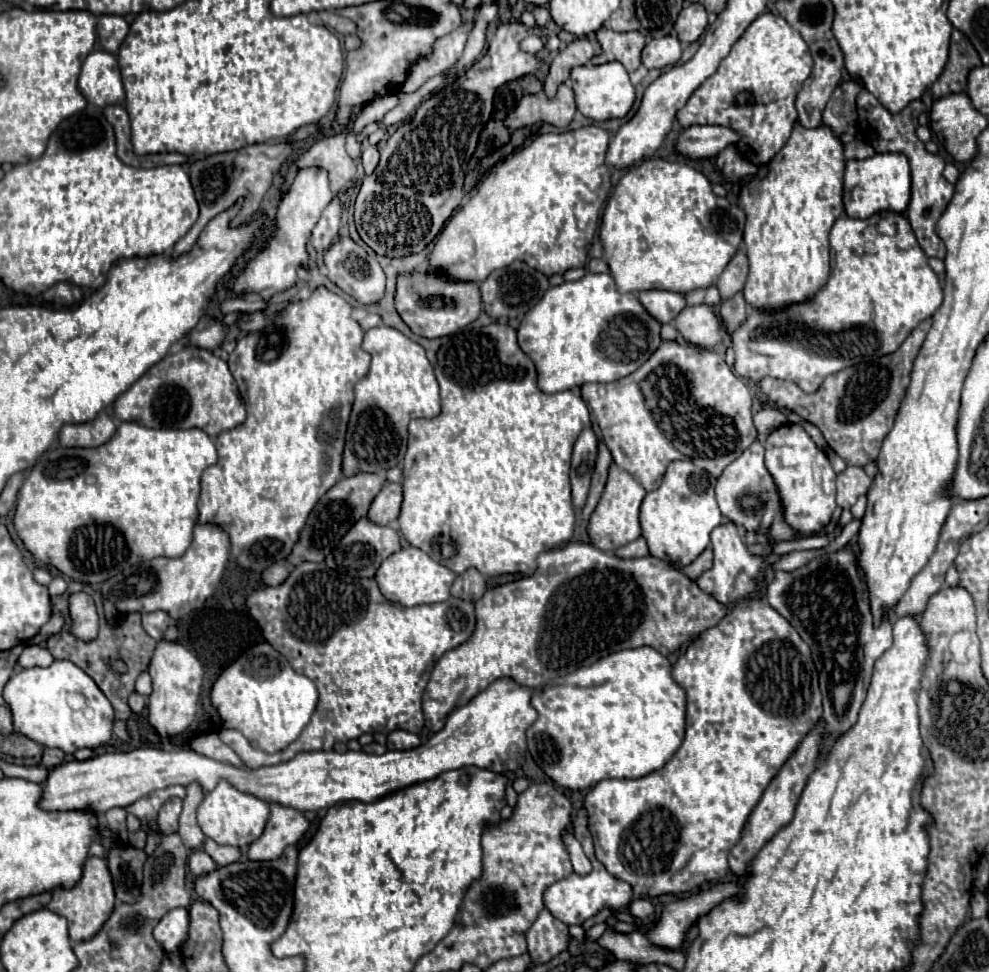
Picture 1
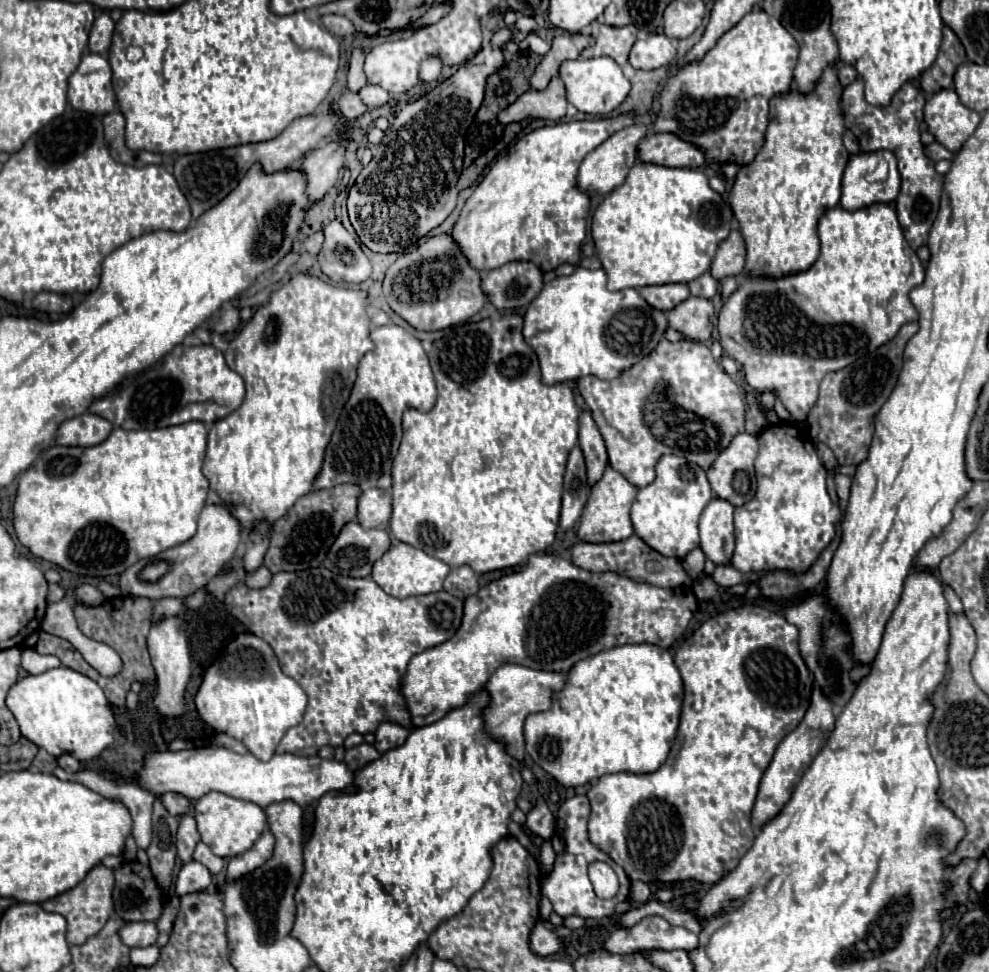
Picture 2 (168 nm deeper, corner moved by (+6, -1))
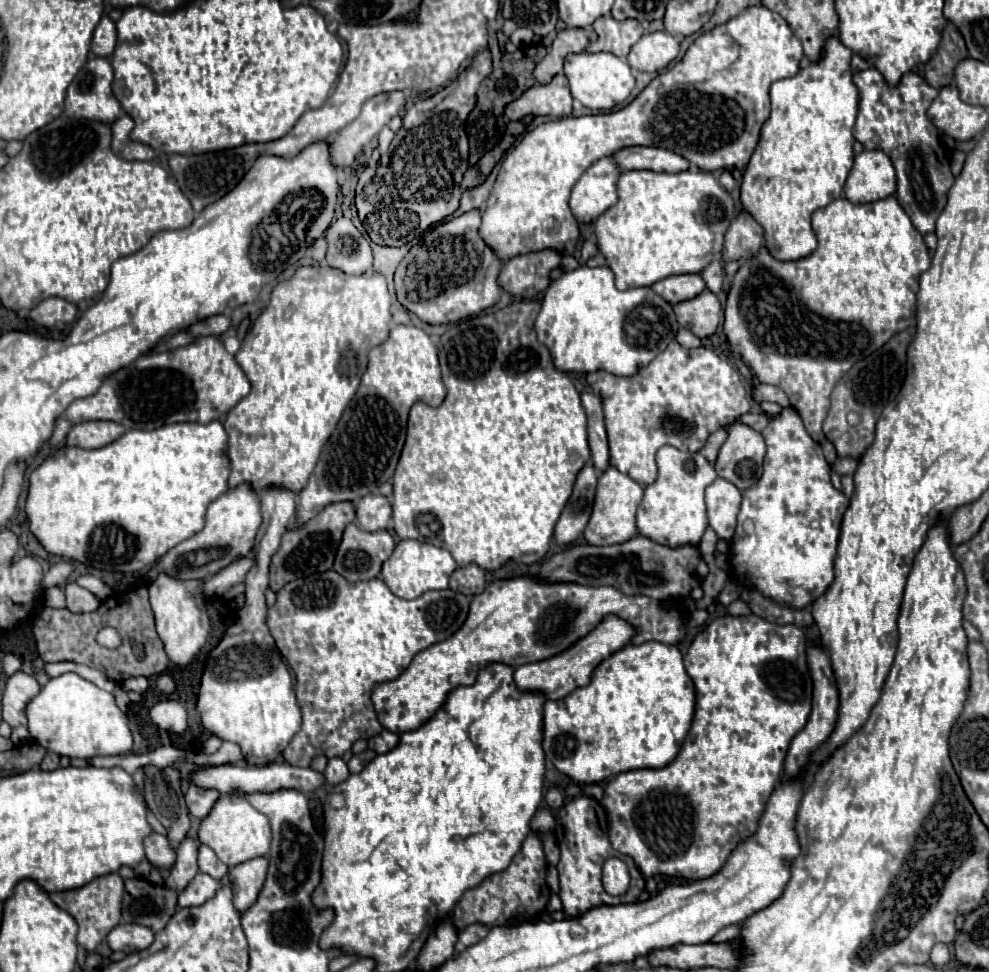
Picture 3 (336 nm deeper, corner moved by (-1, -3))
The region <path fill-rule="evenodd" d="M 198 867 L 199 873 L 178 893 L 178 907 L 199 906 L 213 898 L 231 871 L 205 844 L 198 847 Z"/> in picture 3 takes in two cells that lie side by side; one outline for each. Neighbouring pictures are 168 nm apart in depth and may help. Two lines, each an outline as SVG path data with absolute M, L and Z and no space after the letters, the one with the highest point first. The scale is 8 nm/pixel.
M200 844L198 847L198 867L200 872L204 872L220 882L223 882L227 878L228 872L231 871L205 844Z
M204 872L196 874L186 886L185 890L178 893L178 907L199 906L213 898L223 882L211 878Z

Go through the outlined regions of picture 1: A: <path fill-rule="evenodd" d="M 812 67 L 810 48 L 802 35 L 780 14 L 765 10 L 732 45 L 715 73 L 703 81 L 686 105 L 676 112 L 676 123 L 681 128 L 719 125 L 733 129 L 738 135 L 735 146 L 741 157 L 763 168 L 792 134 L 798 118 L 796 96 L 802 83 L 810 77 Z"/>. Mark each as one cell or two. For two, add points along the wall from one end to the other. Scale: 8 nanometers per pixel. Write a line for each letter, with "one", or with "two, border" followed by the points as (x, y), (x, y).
A: one

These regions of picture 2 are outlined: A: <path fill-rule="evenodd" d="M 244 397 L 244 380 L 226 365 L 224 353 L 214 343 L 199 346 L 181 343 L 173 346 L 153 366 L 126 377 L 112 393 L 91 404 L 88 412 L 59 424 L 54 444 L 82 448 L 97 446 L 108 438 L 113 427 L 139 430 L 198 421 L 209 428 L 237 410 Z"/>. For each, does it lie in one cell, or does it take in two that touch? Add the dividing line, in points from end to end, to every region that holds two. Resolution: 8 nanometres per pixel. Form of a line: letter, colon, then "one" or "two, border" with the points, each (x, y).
A: two, border (88, 411), (104, 417), (113, 426)

